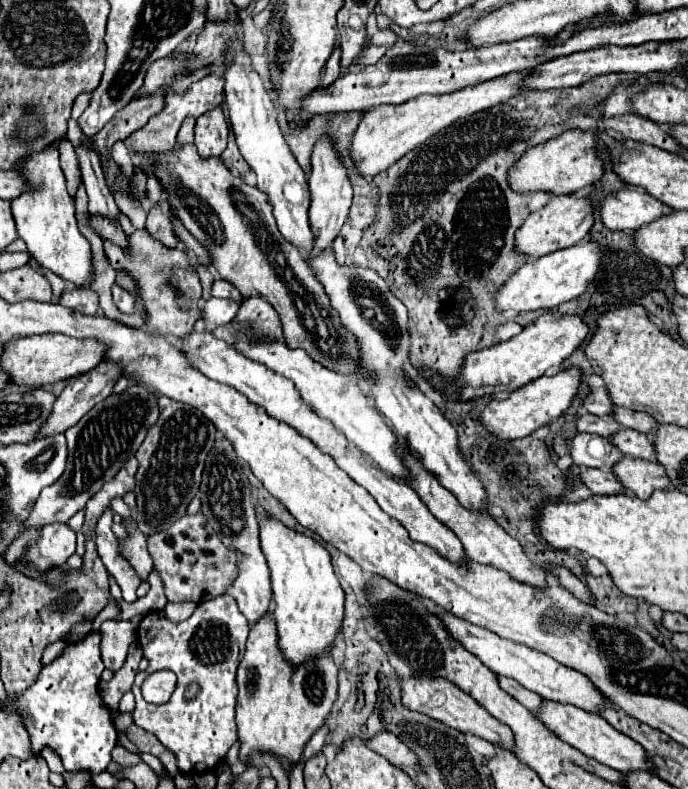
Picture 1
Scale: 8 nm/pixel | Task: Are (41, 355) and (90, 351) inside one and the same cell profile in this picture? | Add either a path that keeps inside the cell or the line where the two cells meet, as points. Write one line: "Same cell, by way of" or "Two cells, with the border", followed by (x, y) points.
Same cell, by way of (62, 346)

